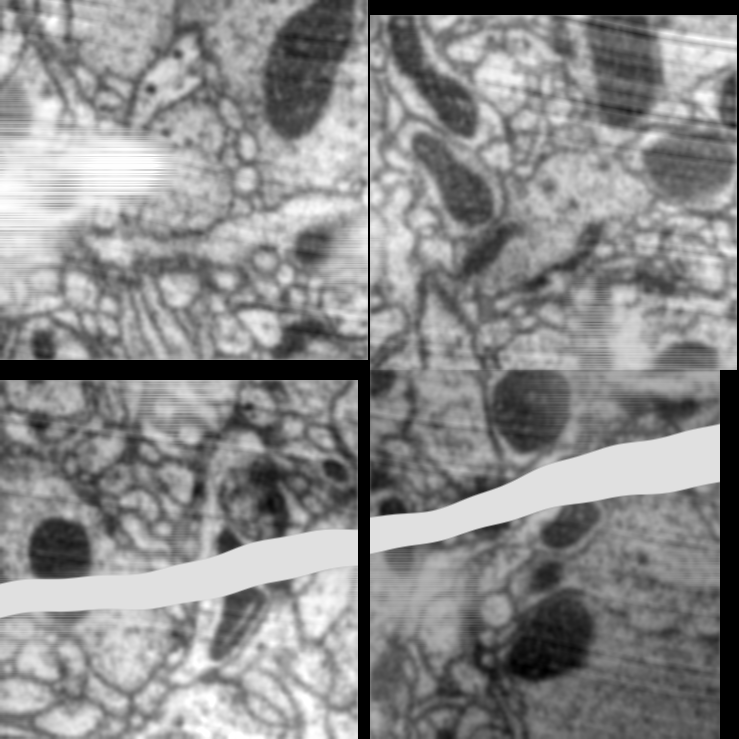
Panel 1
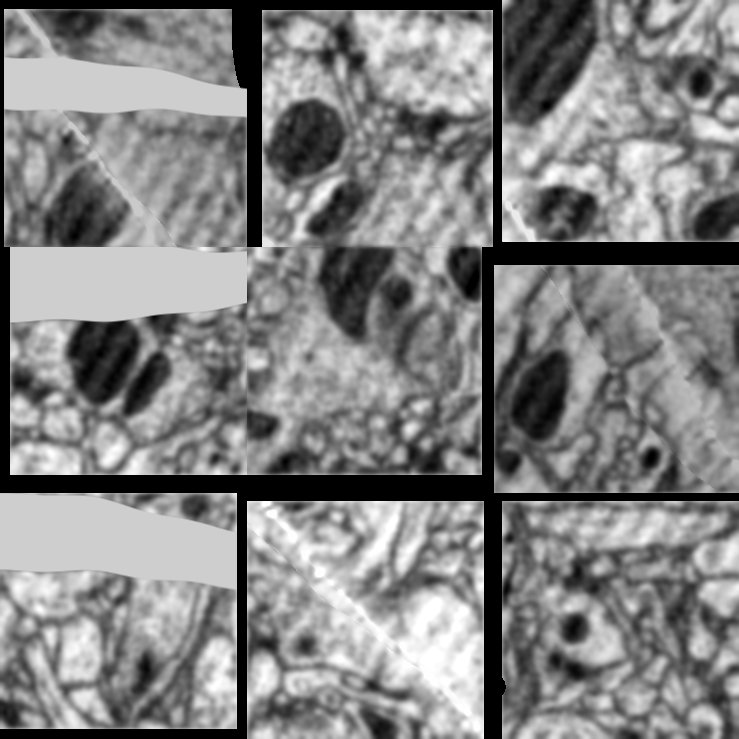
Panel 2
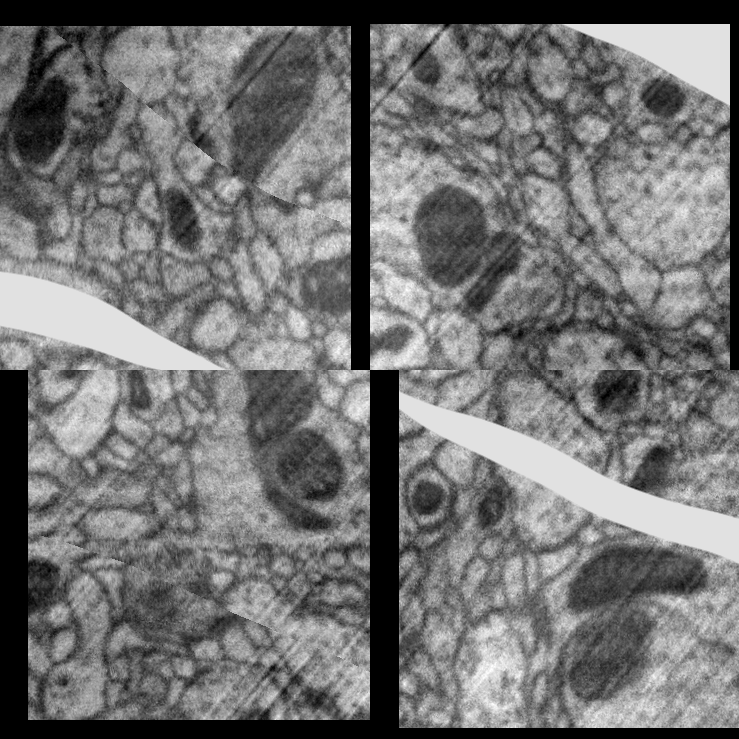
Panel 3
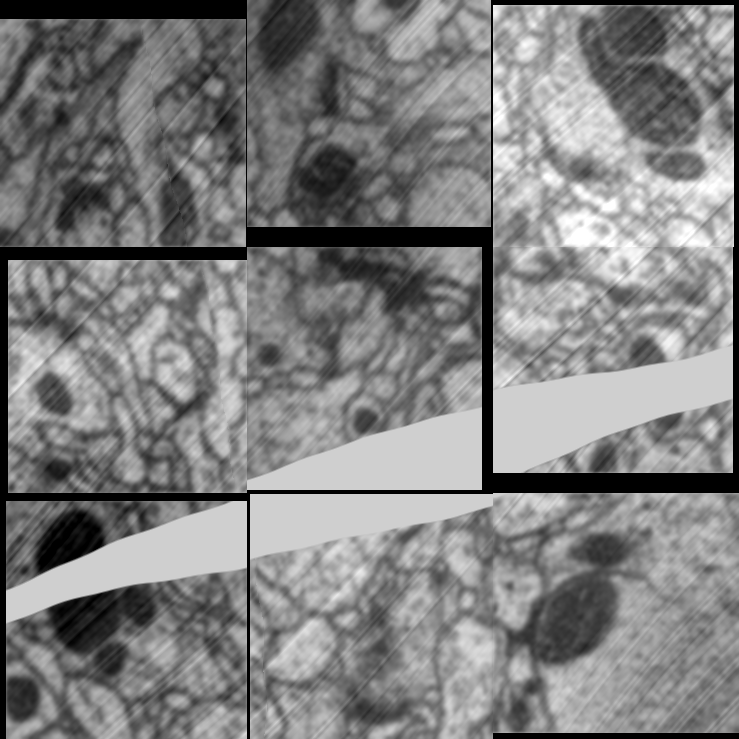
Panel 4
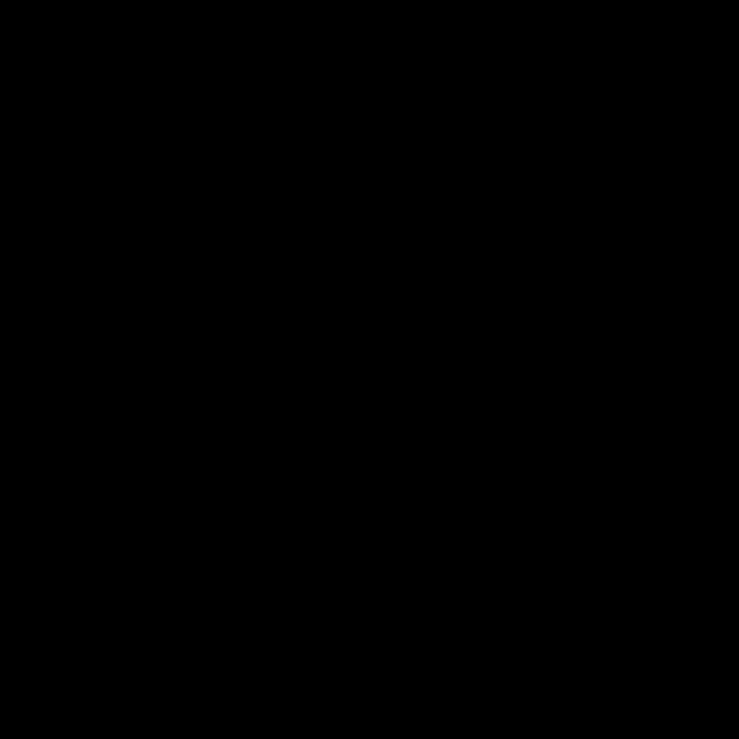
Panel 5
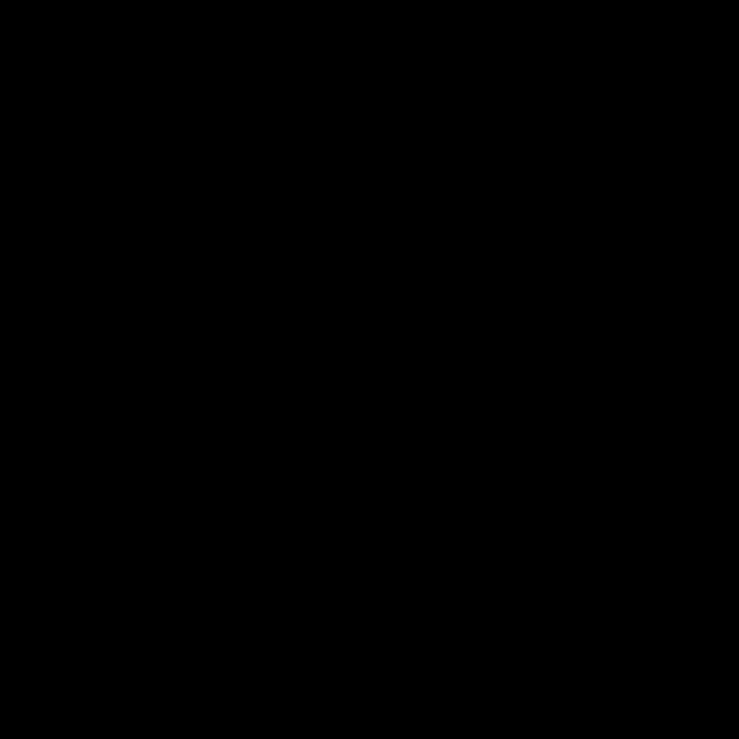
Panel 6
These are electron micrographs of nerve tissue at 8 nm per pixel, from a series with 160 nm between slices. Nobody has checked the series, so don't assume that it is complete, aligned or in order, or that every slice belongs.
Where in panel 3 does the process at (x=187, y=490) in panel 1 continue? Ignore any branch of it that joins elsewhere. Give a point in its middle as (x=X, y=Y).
(x=543, y=162)

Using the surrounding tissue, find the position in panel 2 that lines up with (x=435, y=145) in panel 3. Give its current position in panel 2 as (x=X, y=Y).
(x=583, y=711)

